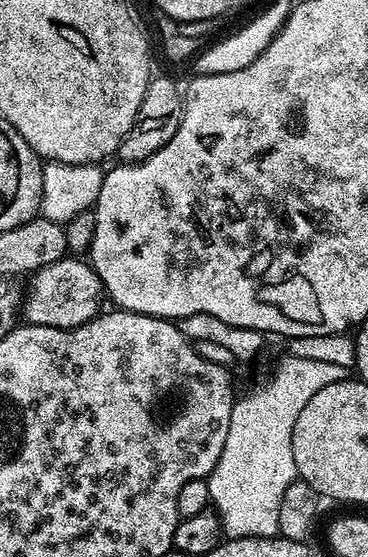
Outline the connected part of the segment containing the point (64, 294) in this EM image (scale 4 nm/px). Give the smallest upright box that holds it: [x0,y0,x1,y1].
[22,255,102,329]

